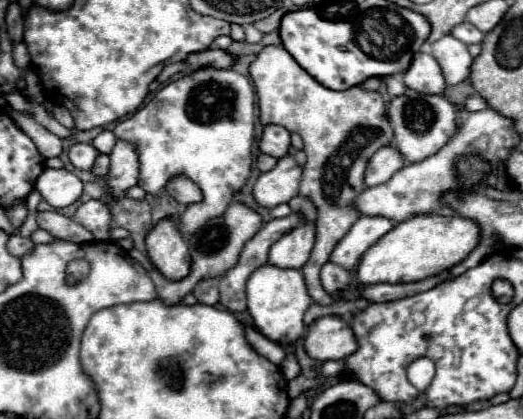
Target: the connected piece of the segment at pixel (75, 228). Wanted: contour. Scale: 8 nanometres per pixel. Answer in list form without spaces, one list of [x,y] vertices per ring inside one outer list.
[[[44,211],[38,213],[38,227],[50,231],[54,237],[70,243],[92,243],[94,237],[74,219],[68,219],[56,211]]]

